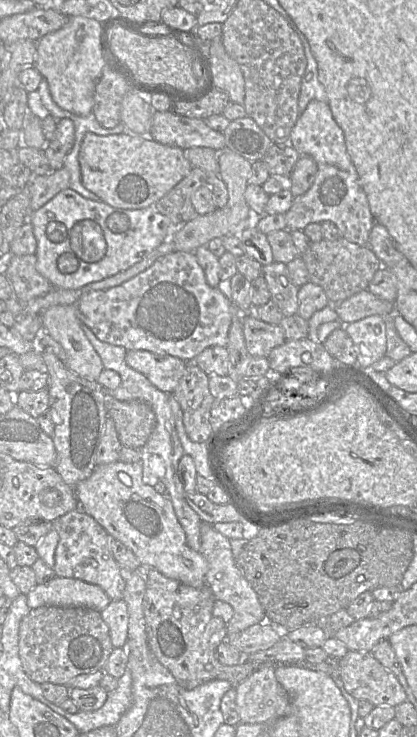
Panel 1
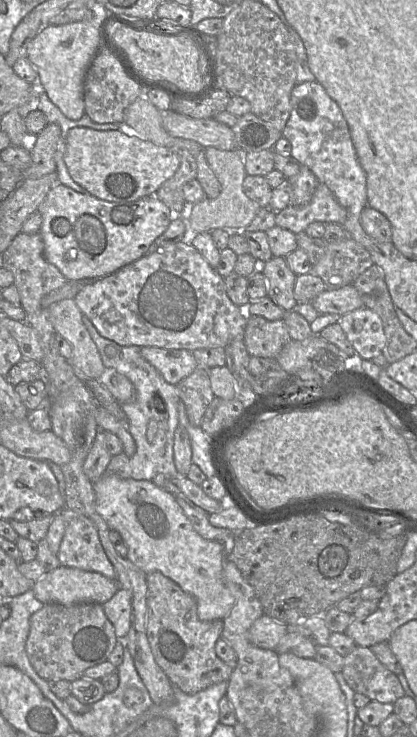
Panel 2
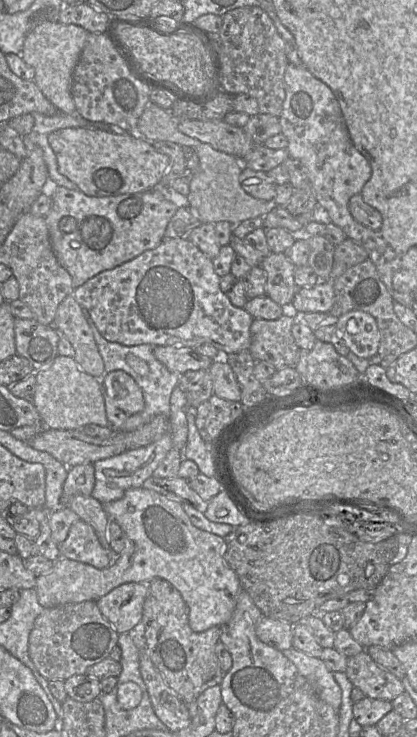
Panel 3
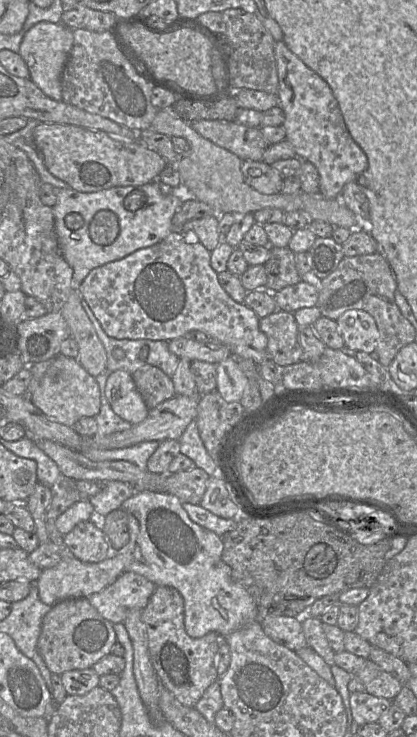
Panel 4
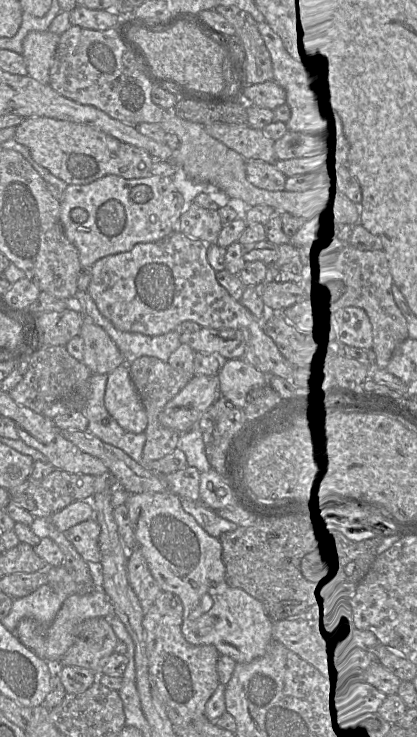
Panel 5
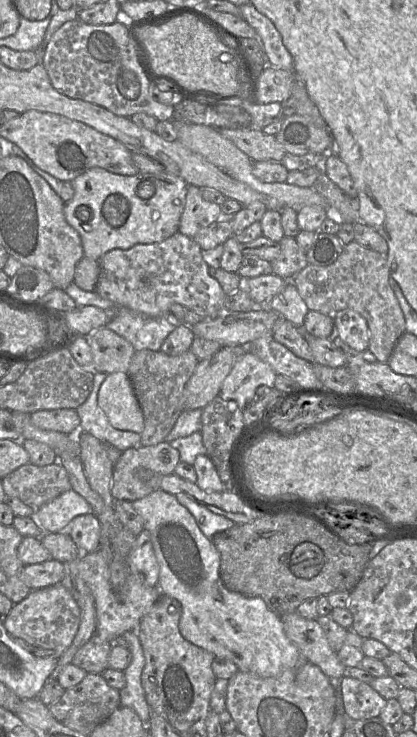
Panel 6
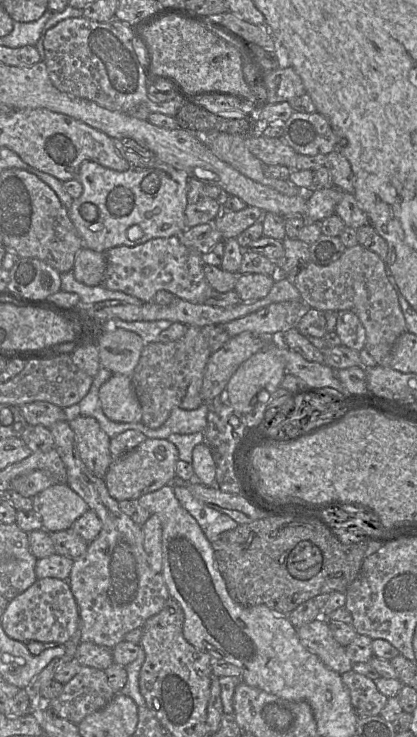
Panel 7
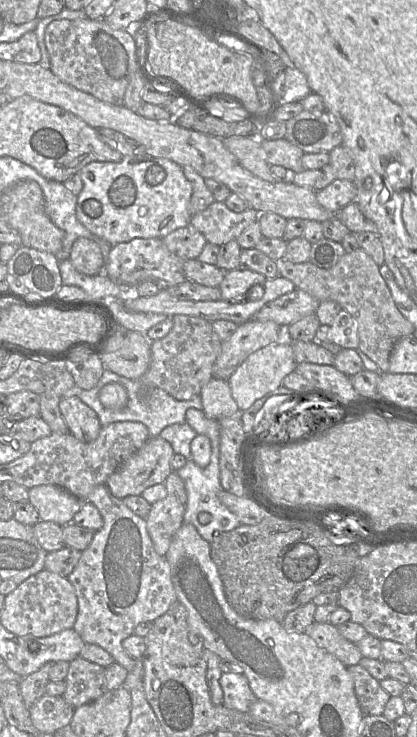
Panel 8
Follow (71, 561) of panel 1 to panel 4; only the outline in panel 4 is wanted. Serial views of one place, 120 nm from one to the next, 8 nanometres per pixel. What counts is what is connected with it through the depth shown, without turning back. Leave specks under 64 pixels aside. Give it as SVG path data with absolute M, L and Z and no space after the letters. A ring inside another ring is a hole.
M97 516L94 520L78 523L64 535L64 544L75 558L84 563L99 563L112 553Z

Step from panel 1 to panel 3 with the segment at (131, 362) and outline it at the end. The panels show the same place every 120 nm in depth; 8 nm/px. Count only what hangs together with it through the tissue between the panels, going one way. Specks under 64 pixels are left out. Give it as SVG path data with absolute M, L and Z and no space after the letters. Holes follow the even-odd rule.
M155 346L154 355L168 370L177 374L187 371L209 370L213 359L187 346Z

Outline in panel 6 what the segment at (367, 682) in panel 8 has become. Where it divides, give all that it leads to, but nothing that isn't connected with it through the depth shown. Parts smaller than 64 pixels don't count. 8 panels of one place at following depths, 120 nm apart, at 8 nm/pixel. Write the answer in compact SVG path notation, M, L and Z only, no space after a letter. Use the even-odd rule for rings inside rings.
M350 676L340 679L344 714L351 721L374 718L386 706L385 700L371 685Z

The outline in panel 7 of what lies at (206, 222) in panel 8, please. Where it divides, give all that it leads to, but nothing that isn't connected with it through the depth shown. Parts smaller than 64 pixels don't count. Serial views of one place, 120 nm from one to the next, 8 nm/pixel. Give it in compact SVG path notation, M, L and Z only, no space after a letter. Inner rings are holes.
M246 206L240 211L224 212L213 220L221 234L222 241L237 238L243 231L259 222L262 211L253 206Z

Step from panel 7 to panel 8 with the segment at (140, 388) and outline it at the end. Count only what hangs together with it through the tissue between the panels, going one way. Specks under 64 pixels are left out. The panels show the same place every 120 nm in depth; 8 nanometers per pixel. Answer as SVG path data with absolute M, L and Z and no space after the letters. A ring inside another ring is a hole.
M188 315L171 317L173 326L163 338L151 341L150 364L138 379L143 393L160 388L179 401L199 396L201 389L213 378L212 367L221 349L222 341L212 329L212 322Z

